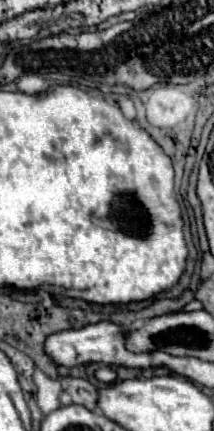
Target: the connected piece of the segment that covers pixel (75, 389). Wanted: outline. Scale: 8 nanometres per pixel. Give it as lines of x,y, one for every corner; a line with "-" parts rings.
62,378
62,386
72,396
74,404
82,404
82,406
90,408
92,412
96,410
98,386
94,386
88,380
80,380
80,378

